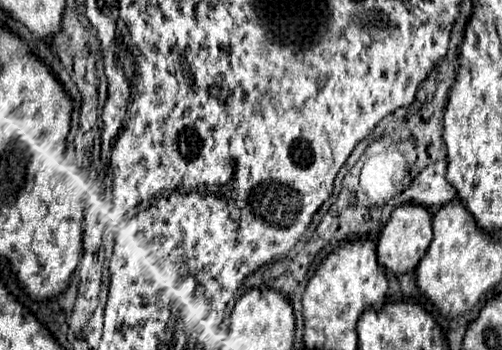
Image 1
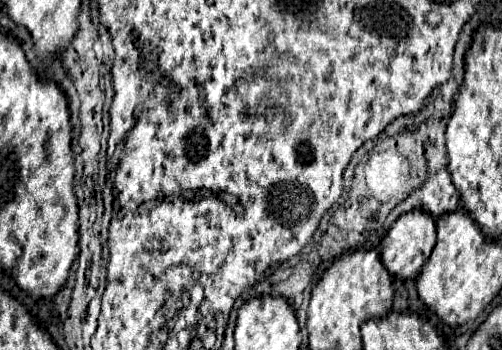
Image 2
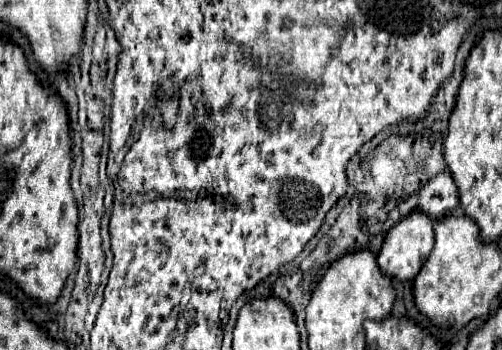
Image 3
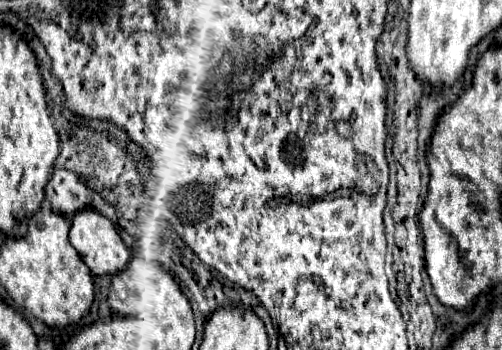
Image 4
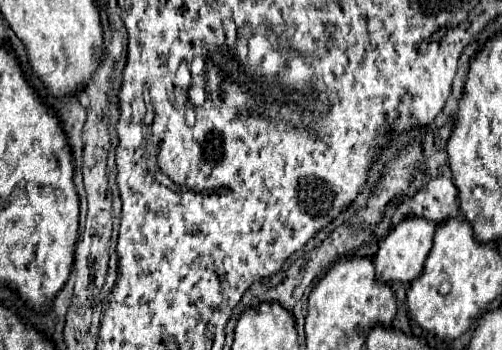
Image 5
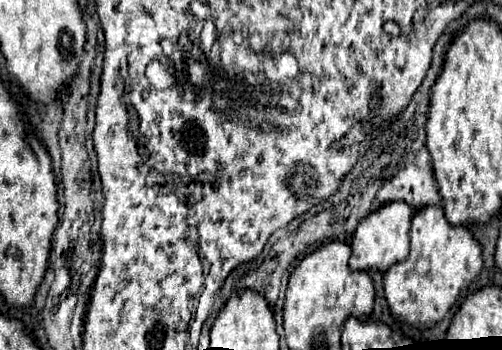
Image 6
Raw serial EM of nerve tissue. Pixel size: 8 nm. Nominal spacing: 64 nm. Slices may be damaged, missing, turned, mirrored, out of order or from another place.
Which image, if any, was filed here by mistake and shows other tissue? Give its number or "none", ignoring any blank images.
none

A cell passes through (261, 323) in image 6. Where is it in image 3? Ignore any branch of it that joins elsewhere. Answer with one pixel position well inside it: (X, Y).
(266, 346)

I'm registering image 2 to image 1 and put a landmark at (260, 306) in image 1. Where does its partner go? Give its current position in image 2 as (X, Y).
(265, 311)

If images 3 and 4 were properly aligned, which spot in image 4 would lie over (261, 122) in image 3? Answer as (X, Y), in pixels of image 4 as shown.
(238, 128)

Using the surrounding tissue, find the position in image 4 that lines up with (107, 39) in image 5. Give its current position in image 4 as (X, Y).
(392, 45)

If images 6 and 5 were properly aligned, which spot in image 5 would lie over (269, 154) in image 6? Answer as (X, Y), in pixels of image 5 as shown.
(293, 167)

